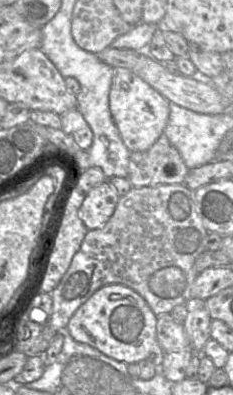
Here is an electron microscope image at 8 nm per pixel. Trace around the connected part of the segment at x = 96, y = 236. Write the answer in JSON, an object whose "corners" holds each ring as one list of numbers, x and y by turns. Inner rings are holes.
{"corners":[[164,184,156,187,141,188,133,187,127,194,119,198,116,209,107,224,102,229,89,230,85,235,80,249,72,258,68,270,61,278,57,287,50,293,52,297,52,310,48,325,56,331,64,331,76,310,85,303,95,293,95,291,109,284,122,284,136,291,144,298,156,316,163,313,169,313,177,305,185,304,192,298,192,288,197,277,197,273,194,269,194,263,196,258,207,250,208,233,209,232,204,227,202,219,197,212,197,207,194,201,194,191,184,184]]}

